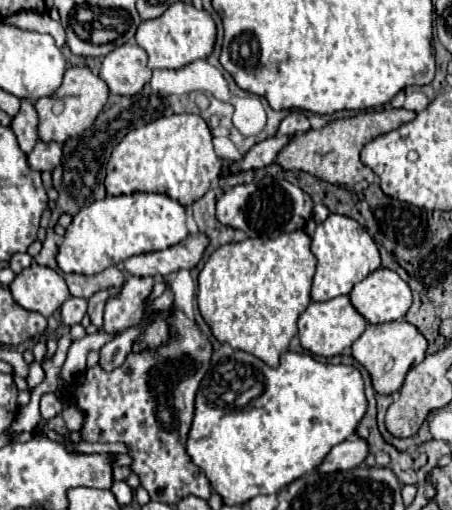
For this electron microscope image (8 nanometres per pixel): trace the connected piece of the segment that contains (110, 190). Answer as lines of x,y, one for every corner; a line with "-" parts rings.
173,114
157,118
131,130
113,150
107,162
107,194
159,192
189,206
199,200
221,174
221,160
213,150
213,136
207,122
197,114

